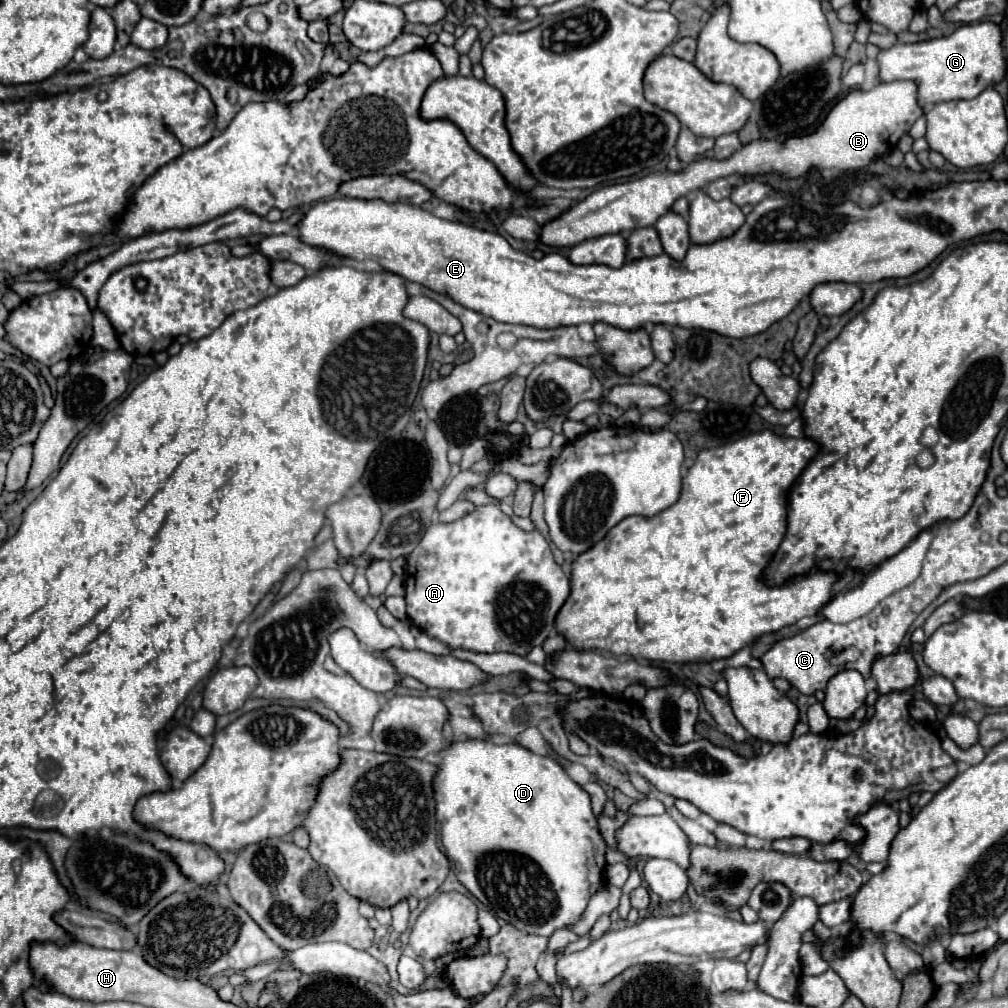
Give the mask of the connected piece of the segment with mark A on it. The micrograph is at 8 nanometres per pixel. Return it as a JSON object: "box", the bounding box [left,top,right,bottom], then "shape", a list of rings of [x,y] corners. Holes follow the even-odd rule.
{"box":[407,506,569,656],"shape":[[[479,506],[477,512],[457,522],[431,524],[417,548],[407,556],[407,616],[413,626],[451,650],[461,648],[483,654],[511,652],[525,656],[531,648],[541,646],[549,636],[557,634],[555,618],[569,598],[569,592],[569,576],[555,564],[549,542],[537,530],[525,532],[515,526],[499,506]],[[535,590],[543,592],[545,600],[539,600]]]}

